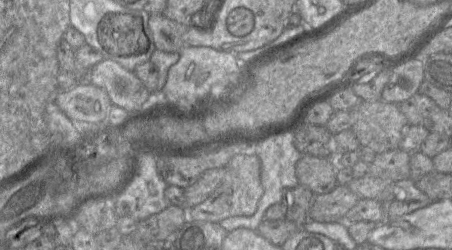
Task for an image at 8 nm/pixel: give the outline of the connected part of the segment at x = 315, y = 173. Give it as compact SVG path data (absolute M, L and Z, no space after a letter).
M303 155L296 164L296 176L315 195L329 193L338 185L336 162L331 158Z

